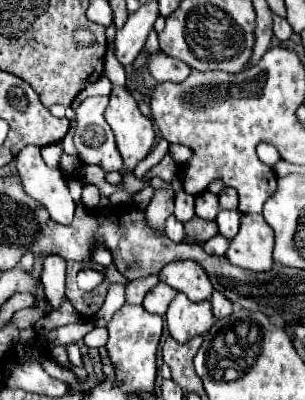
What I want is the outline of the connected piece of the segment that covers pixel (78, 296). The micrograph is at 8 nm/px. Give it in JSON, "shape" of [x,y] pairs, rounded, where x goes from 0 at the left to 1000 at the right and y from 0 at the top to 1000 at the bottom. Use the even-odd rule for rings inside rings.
{"shape":[[[223,655],[223,678],[216,678],[216,743],[223,743],[223,753],[243,763],[243,773],[256,773],[262,788],[315,788],[315,778],[321,778],[321,773],[334,768],[334,758],[341,758],[354,713],[361,713],[367,703],[413,708],[413,698],[407,698],[374,668],[361,668],[361,673],[354,673],[354,688],[341,693],[341,703],[334,703],[315,723],[302,723],[302,728],[269,728],[269,723],[256,723],[256,713],[249,713],[249,688],[256,688],[256,678],[269,678],[269,673],[282,673],[282,668],[308,668],[308,658]]]}

